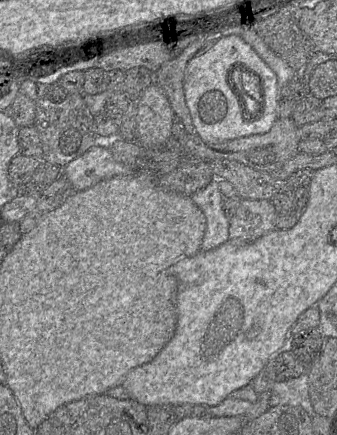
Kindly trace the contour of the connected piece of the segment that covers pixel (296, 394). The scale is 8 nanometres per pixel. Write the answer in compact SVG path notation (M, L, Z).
M308 373L288 380L274 382L270 390L270 407L278 405L300 406L310 417L315 417L309 387L310 377Z

